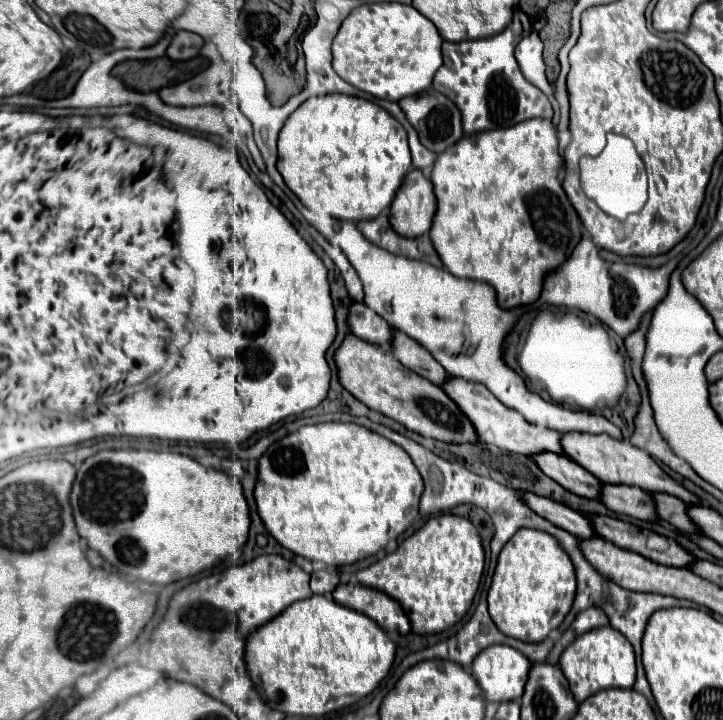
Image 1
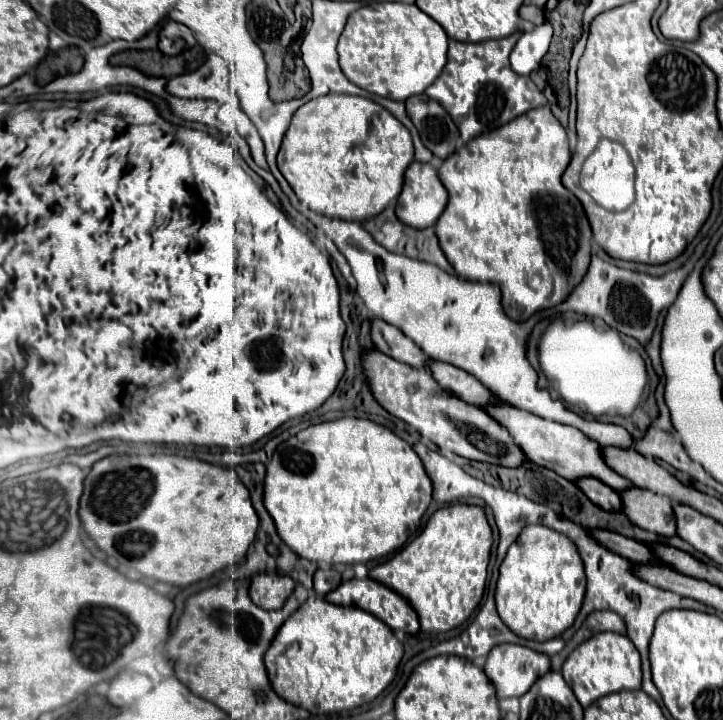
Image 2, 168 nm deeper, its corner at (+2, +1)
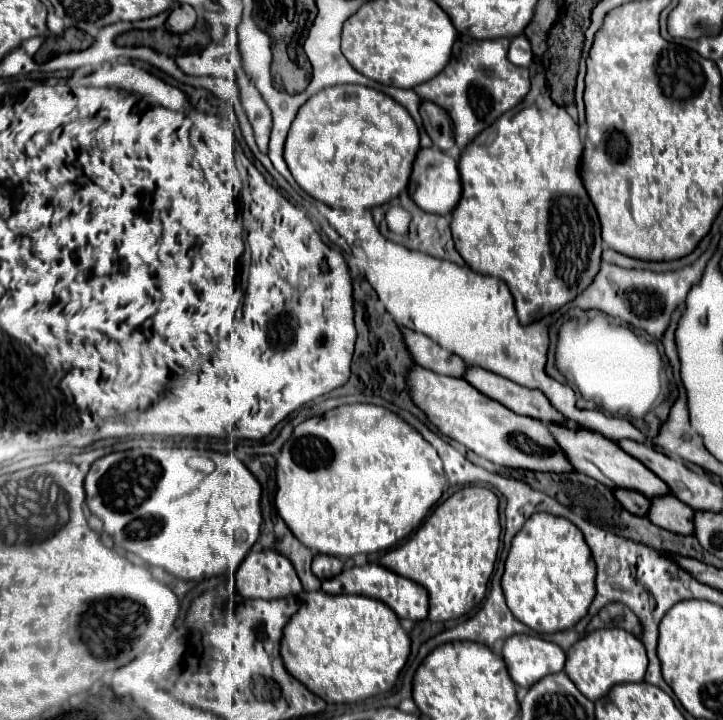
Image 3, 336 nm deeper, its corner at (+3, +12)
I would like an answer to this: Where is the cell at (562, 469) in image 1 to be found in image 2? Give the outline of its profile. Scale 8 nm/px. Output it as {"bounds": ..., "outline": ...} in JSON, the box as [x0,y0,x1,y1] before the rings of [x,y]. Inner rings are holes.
{"bounds":[574,477,620,511],"outline":[[[580,477],[574,483],[578,483],[578,487],[582,487],[588,495],[588,499],[592,499],[596,505],[610,509],[610,511],[620,511],[620,497],[618,491],[614,491],[612,487],[608,487],[606,483],[594,479],[594,477]]]}

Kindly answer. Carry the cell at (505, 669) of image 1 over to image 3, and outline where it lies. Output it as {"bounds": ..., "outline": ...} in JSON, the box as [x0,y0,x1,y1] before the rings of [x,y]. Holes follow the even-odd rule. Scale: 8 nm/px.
{"bounds":[501,634,565,688],"outline":[[[517,634],[505,640],[501,652],[515,684],[531,688],[541,678],[561,672],[565,666],[565,652],[543,638]]]}

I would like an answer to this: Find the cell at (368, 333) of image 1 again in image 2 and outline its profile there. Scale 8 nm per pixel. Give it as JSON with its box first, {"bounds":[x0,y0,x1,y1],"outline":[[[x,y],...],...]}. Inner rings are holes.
{"bounds":[372,317,428,367],"outline":[[[372,317],[372,343],[376,343],[376,349],[392,359],[408,363],[412,367],[426,367],[428,355],[424,355],[422,349],[398,327],[388,325],[378,317]]]}

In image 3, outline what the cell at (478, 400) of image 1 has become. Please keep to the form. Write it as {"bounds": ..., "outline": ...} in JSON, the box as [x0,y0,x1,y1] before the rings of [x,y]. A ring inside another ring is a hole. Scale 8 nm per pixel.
{"bounds":[549,424,671,498],"outline":[[[551,424],[549,428],[551,428],[553,438],[567,452],[567,456],[569,456],[571,464],[575,466],[575,470],[599,480],[601,484],[609,486],[611,490],[617,490],[617,488],[637,490],[647,498],[667,496],[667,492],[671,492],[667,488],[667,484],[663,484],[663,480],[659,480],[659,476],[655,476],[647,466],[643,466],[639,460],[635,460],[633,456],[623,452],[613,440],[601,436],[599,432],[593,432],[593,430],[569,430],[569,428],[561,428],[561,426],[555,426],[555,424]]]}

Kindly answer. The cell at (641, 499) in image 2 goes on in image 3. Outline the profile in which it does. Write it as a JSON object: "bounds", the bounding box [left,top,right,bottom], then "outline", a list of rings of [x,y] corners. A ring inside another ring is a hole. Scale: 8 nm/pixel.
{"bounds":[649,494,695,536],"outline":[[[671,494],[651,500],[649,520],[675,534],[683,534],[683,536],[695,534],[693,516],[695,516],[695,510],[691,510],[687,504],[683,504]]]}

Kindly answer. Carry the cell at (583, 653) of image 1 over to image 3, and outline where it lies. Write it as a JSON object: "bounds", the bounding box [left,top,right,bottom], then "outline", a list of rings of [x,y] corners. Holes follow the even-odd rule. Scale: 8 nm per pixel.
{"bounds":[565,628,647,700],"outline":[[[603,628],[587,634],[587,638],[575,642],[567,652],[565,674],[589,700],[603,698],[613,686],[627,682],[643,682],[647,670],[647,654],[643,642],[619,628]]]}

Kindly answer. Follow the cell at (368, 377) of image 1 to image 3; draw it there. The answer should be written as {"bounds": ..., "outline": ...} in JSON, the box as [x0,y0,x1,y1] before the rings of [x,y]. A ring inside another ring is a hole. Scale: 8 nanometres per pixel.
{"bounds":[409,366,571,472],"outline":[[[417,366],[409,374],[411,398],[429,416],[429,420],[439,428],[441,434],[457,440],[475,454],[491,460],[493,464],[507,468],[521,468],[533,472],[571,472],[571,462],[567,454],[559,448],[549,432],[549,424],[541,420],[519,416],[505,408],[503,404],[487,398],[477,388],[461,378],[441,376],[427,368]]]}

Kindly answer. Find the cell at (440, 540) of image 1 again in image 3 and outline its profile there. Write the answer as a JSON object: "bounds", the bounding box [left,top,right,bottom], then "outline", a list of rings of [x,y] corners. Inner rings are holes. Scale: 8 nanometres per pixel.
{"bounds":[379,486,499,622],"outline":[[[467,486],[439,504],[407,542],[383,554],[379,562],[427,588],[431,622],[453,620],[485,598],[499,550],[499,534],[499,498],[489,488]]]}

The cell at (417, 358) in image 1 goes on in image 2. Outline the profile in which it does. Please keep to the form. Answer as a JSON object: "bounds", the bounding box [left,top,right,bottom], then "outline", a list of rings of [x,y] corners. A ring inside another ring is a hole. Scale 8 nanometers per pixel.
{"bounds":[428,359,496,405],"outline":[[[432,359],[432,367],[428,367],[428,371],[440,383],[440,387],[456,395],[458,399],[464,399],[466,403],[486,405],[488,401],[496,401],[496,397],[478,379],[474,379],[472,375],[454,365]]]}

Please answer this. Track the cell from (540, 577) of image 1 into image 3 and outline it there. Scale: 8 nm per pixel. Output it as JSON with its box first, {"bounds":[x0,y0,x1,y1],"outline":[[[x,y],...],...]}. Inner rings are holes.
{"bounds":[503,512,595,634],"outline":[[[535,512],[513,538],[505,572],[503,592],[513,616],[539,634],[573,628],[595,598],[595,562],[583,532],[567,518]]]}

